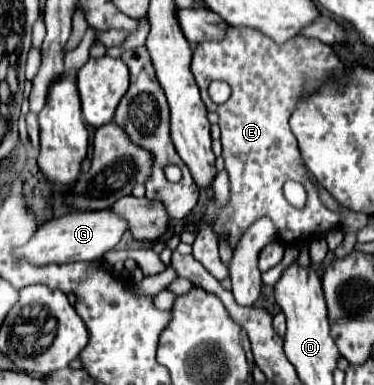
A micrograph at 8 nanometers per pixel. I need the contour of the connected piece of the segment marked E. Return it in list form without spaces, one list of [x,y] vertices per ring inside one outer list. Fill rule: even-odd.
[[[230,27],[224,41],[200,43],[196,47],[194,57],[192,57],[192,73],[194,73],[196,83],[200,87],[202,101],[206,103],[206,109],[216,111],[220,115],[222,147],[224,147],[222,157],[224,157],[226,171],[230,175],[230,185],[232,185],[228,207],[218,209],[216,205],[210,205],[208,211],[206,211],[204,221],[212,219],[216,223],[216,231],[226,229],[230,233],[230,237],[228,237],[230,247],[236,245],[236,239],[240,239],[242,231],[246,231],[260,215],[268,215],[276,223],[278,235],[284,241],[284,245],[298,245],[302,235],[308,235],[312,239],[314,235],[322,235],[322,233],[332,231],[334,227],[340,227],[340,223],[342,223],[340,215],[328,211],[322,205],[316,187],[310,183],[310,179],[306,175],[306,167],[304,167],[302,159],[298,159],[298,145],[296,145],[296,139],[294,139],[294,135],[290,131],[290,125],[288,125],[288,119],[290,119],[290,115],[292,115],[292,111],[298,103],[300,93],[312,93],[318,87],[318,83],[324,83],[334,73],[336,75],[344,73],[344,65],[336,57],[334,49],[330,45],[318,41],[318,39],[308,39],[308,37],[294,37],[288,43],[278,45],[278,43],[274,43],[272,39],[268,39],[264,33],[260,33],[256,29]],[[216,79],[222,79],[232,87],[230,99],[222,105],[216,105],[208,97],[208,89],[206,89]],[[286,179],[292,179],[292,181],[298,181],[298,183],[304,185],[304,189],[308,193],[308,201],[302,209],[294,209],[286,201],[286,197],[282,193],[282,185],[286,183]]]

